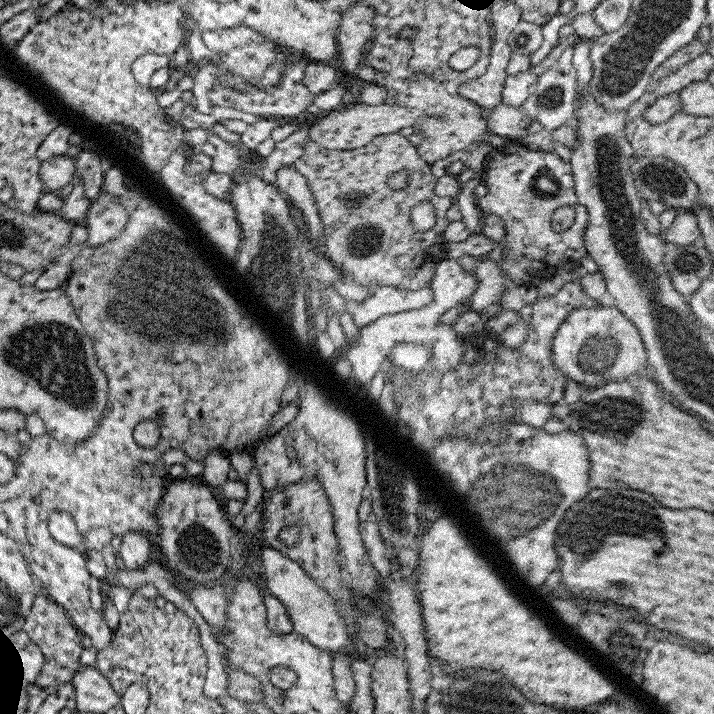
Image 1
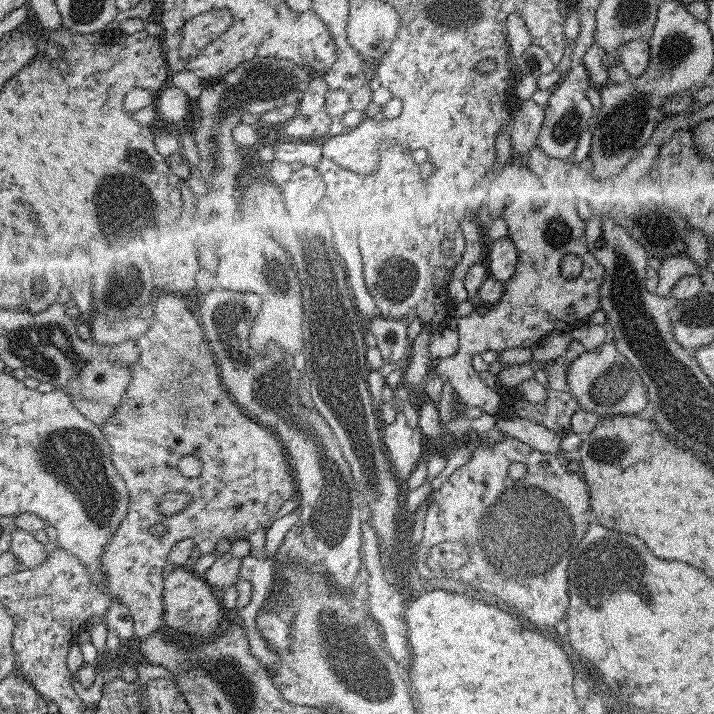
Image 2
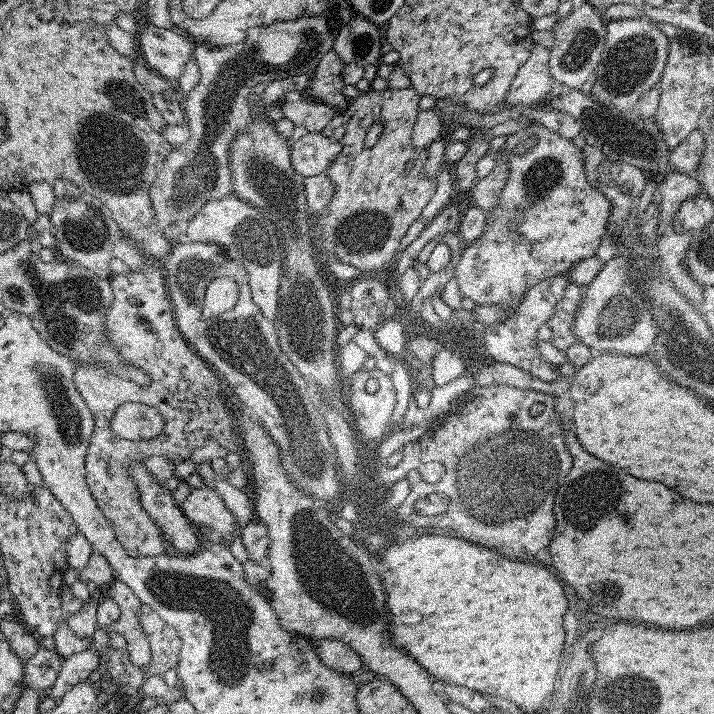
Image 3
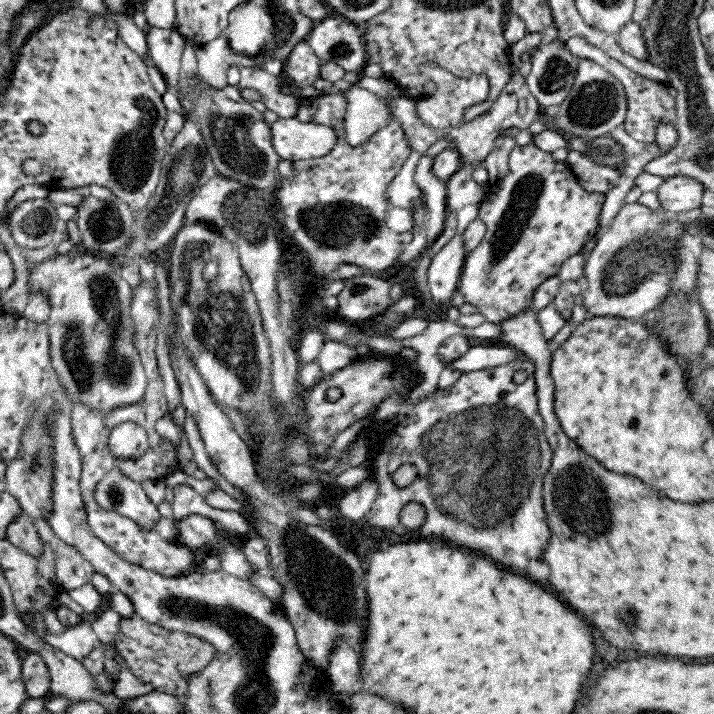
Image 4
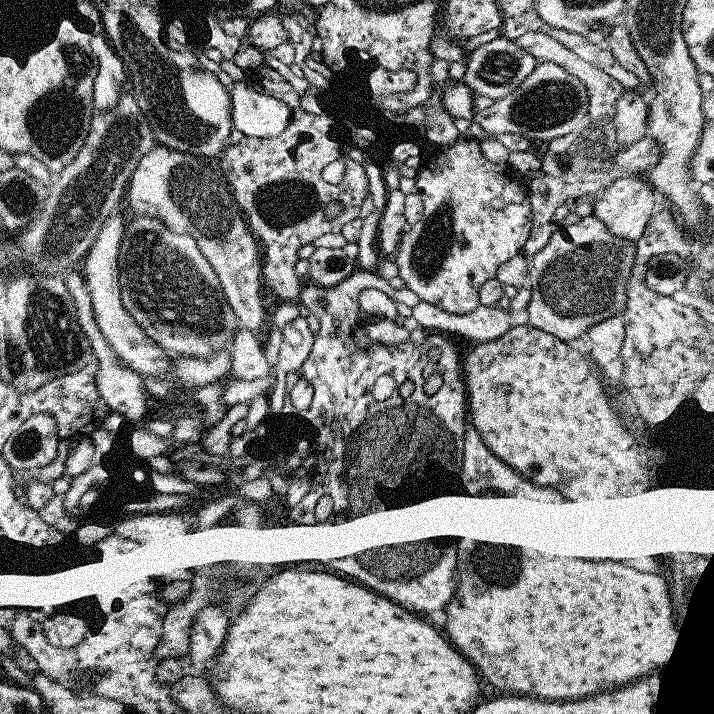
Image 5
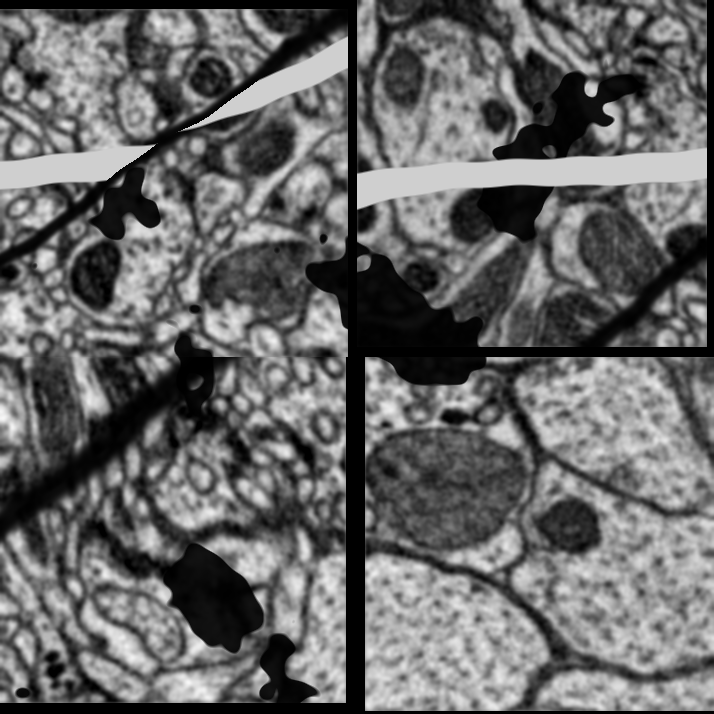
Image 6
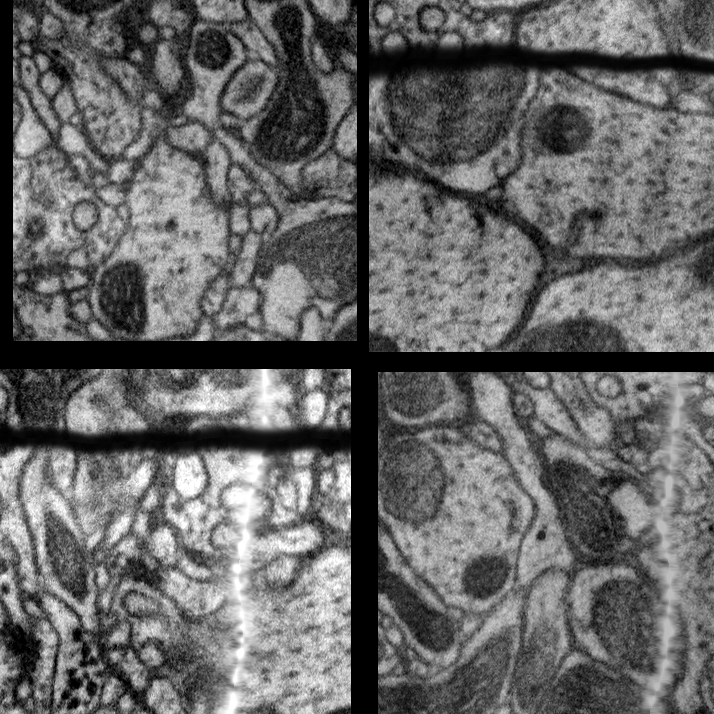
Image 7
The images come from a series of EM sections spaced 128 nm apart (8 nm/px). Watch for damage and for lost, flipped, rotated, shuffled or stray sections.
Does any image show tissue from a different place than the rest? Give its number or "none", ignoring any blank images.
none

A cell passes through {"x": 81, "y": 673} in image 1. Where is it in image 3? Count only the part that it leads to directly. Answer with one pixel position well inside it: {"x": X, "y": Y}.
{"x": 79, "y": 708}

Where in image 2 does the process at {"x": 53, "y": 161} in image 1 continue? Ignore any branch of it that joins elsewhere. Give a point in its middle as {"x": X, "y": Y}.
{"x": 39, "y": 284}

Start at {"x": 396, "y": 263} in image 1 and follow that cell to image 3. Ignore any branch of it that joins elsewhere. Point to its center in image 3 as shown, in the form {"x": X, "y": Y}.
{"x": 374, "y": 203}

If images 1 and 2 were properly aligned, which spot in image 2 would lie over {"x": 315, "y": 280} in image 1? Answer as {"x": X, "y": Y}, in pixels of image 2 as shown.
{"x": 369, "y": 329}

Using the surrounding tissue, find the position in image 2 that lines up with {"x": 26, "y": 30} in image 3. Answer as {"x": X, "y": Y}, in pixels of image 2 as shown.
{"x": 42, "y": 106}

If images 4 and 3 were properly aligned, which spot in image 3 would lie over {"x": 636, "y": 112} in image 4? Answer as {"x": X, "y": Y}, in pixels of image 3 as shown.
{"x": 667, "y": 83}

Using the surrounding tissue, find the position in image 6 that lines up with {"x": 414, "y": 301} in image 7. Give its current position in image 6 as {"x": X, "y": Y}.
{"x": 412, "y": 668}

